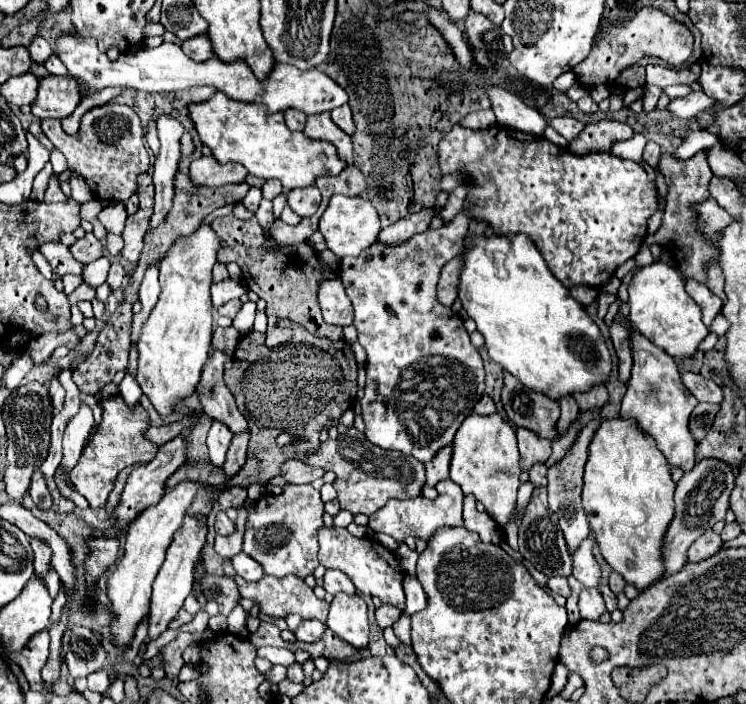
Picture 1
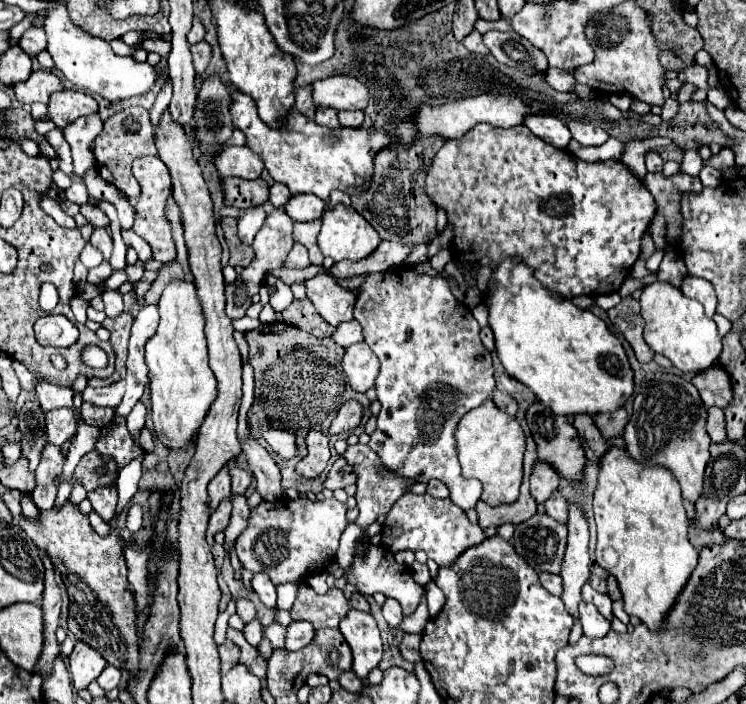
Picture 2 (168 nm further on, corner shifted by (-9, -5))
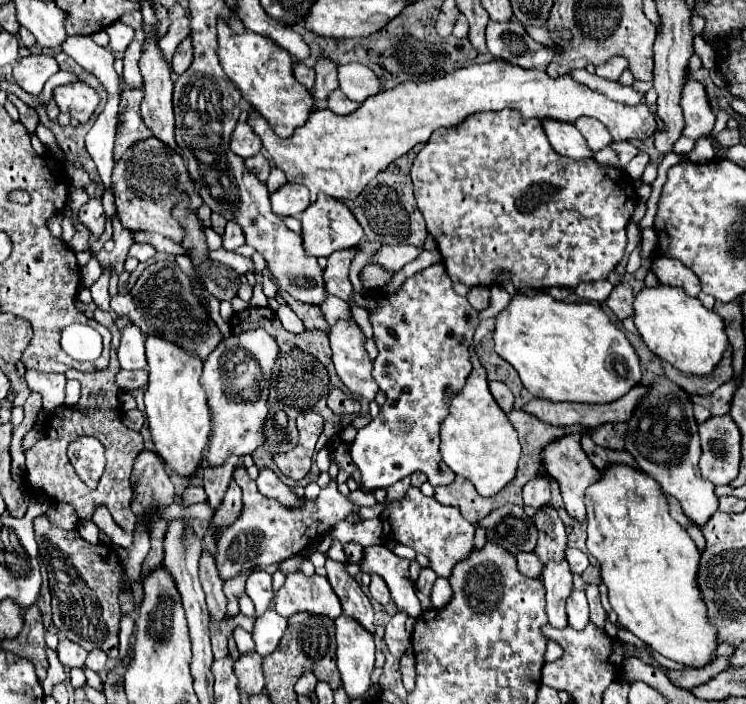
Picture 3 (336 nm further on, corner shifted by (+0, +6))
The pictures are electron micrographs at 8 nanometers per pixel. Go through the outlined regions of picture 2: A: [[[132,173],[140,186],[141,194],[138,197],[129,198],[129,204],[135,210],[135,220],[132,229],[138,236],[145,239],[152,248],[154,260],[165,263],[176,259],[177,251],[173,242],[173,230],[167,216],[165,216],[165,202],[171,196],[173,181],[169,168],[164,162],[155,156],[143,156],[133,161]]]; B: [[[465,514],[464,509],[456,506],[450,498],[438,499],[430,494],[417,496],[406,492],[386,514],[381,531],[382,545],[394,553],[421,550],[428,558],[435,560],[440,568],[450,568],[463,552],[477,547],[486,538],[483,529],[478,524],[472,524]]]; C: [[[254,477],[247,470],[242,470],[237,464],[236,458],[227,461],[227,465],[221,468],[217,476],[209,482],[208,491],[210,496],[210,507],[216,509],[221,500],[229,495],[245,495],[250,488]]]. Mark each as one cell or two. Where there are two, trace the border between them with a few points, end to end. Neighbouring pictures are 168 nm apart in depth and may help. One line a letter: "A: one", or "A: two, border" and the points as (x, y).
A: one
B: one
C: two, border (226, 465), (230, 475), (229, 489), (231, 494)

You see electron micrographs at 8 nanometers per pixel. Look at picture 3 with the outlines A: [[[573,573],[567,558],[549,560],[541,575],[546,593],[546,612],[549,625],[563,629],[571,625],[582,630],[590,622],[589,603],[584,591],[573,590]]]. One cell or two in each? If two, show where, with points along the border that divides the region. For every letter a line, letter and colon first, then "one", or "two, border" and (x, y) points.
A: two, border (572, 589), (565, 603), (568, 624)

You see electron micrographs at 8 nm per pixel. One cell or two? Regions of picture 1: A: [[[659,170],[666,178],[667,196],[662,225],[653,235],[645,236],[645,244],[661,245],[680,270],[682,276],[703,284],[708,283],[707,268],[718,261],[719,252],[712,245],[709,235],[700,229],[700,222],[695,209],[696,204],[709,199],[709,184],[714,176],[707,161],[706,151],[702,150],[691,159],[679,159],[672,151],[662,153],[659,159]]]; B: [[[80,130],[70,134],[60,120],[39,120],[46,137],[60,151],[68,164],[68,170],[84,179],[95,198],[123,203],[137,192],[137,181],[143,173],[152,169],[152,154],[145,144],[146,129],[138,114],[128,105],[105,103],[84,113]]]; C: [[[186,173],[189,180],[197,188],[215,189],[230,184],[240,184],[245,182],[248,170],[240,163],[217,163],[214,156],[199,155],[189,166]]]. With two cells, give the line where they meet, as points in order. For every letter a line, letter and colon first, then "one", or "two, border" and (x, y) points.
A: one
B: one
C: one

